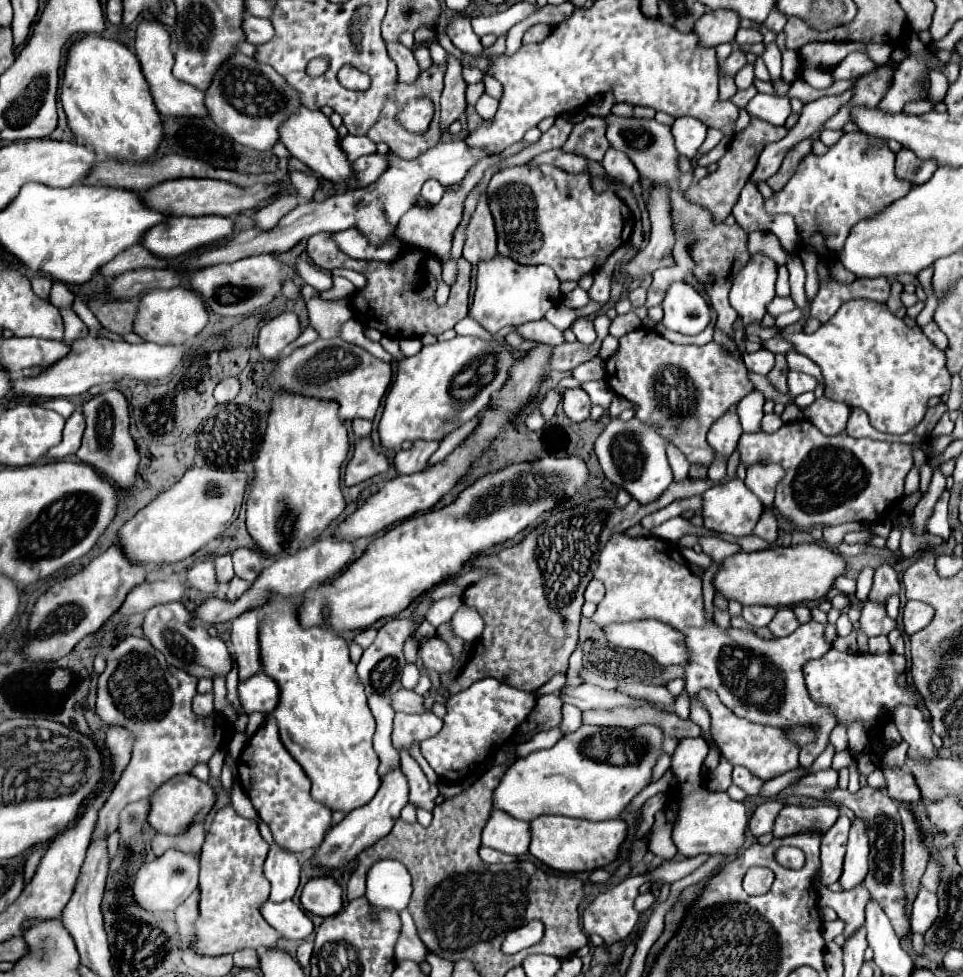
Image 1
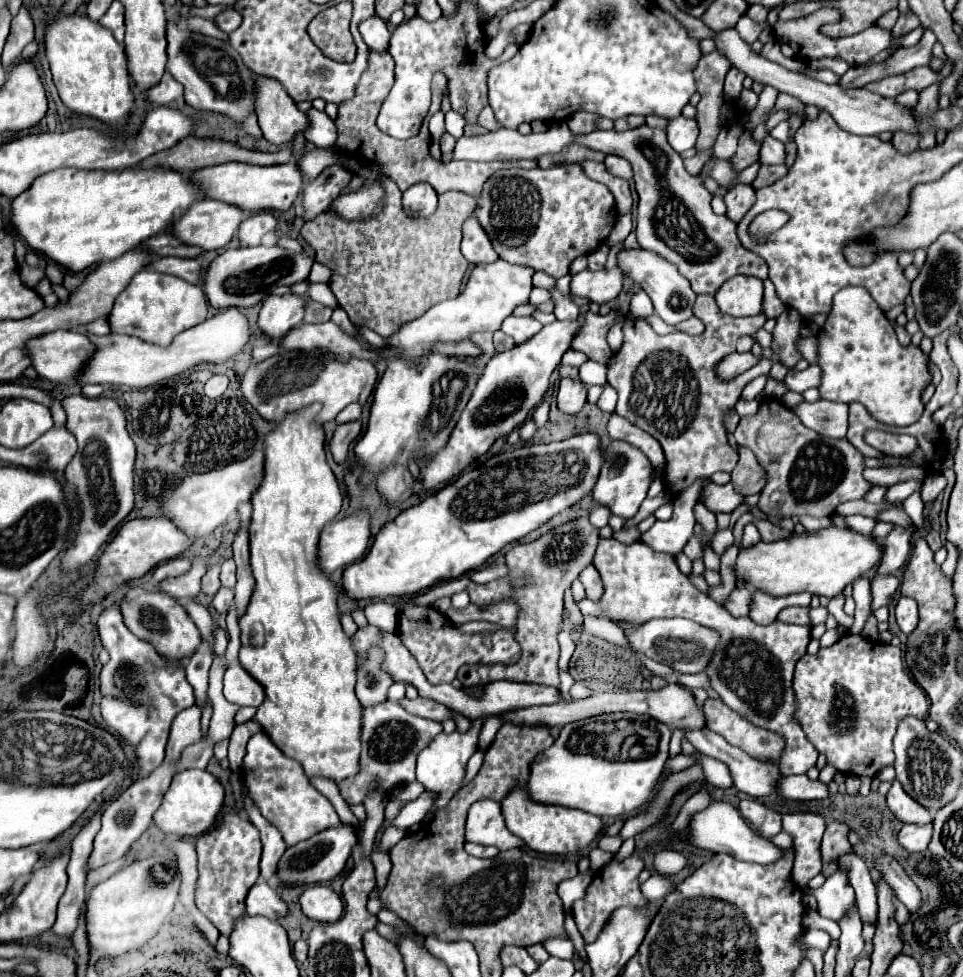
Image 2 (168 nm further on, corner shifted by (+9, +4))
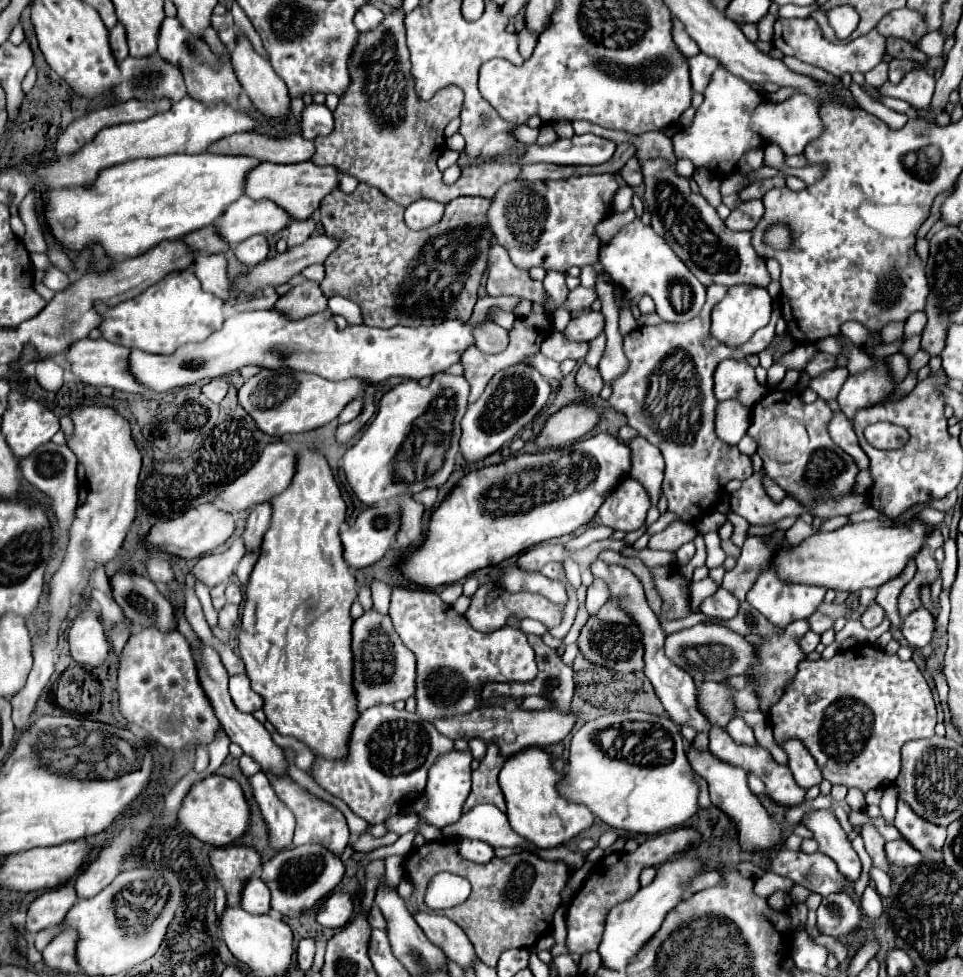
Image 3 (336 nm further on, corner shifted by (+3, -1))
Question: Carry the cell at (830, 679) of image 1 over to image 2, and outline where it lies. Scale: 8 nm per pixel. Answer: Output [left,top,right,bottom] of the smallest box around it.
[794,634,928,776]

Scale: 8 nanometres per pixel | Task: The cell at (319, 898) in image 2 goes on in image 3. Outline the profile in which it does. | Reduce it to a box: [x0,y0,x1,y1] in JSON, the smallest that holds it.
[316,891,354,929]

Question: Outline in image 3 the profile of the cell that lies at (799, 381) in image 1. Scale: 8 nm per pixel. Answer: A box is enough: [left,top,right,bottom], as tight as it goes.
[808,367,848,401]

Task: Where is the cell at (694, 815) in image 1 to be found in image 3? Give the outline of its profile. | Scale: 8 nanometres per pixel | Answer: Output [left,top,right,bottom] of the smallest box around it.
[770,849,848,897]

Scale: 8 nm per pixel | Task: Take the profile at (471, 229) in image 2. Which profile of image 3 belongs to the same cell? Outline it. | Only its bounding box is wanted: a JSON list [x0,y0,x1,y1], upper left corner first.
[488,245,542,301]

